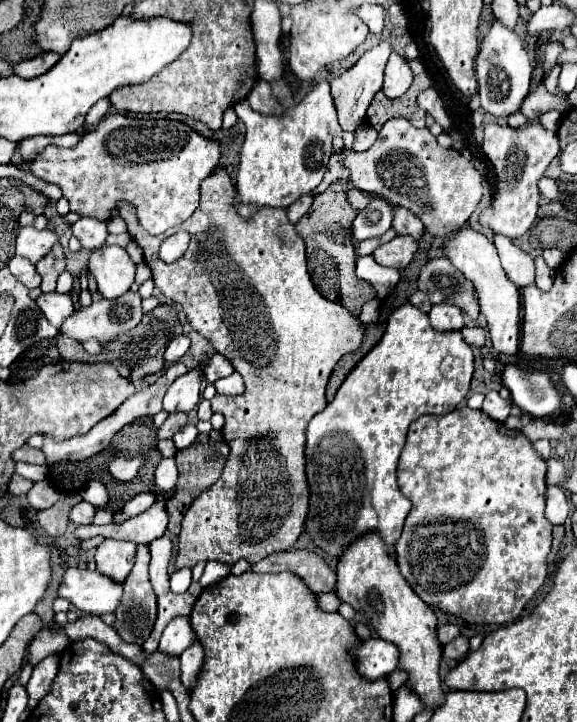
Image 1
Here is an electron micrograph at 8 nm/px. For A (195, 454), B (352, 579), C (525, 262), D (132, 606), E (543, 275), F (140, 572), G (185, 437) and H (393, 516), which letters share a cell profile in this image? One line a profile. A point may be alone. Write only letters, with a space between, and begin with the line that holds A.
A
B
C
D F
E
G
H

